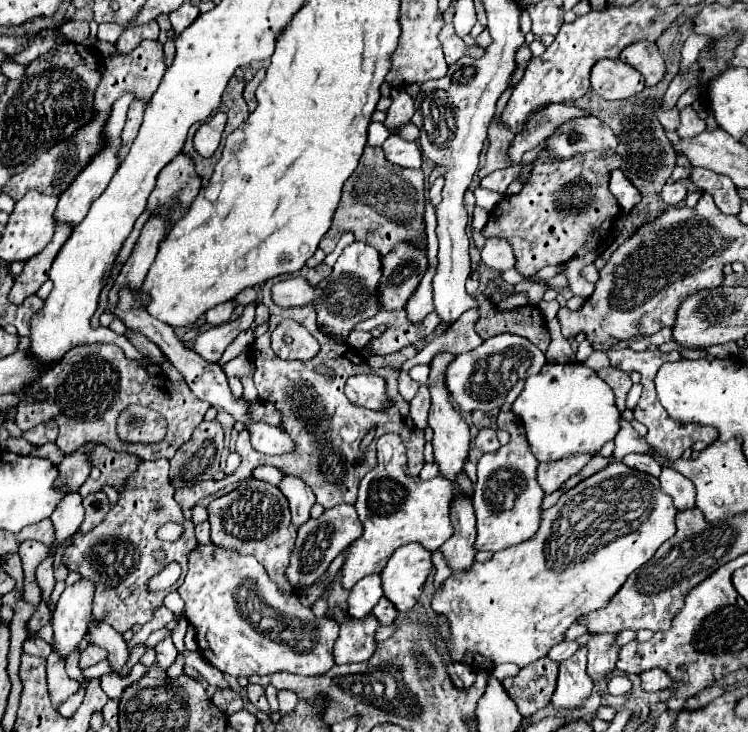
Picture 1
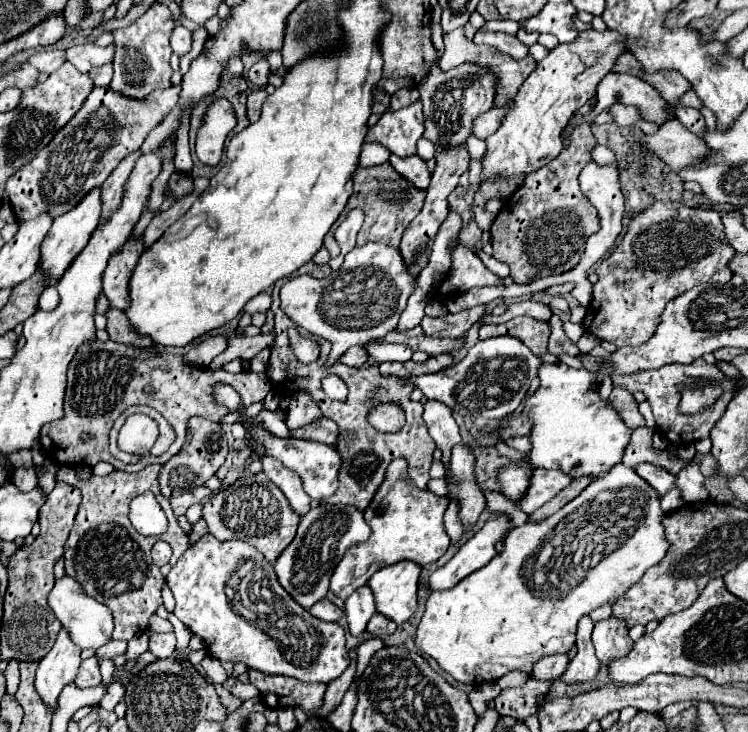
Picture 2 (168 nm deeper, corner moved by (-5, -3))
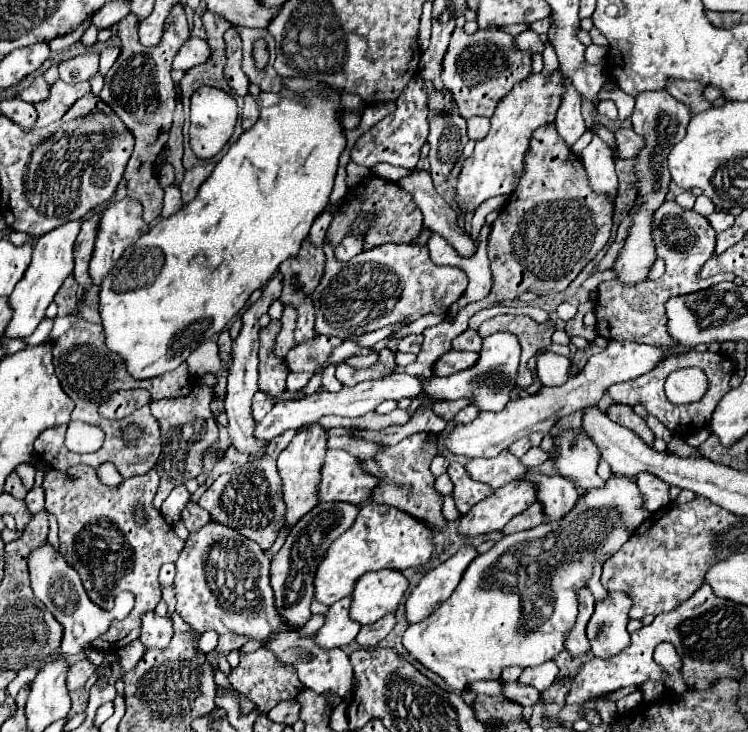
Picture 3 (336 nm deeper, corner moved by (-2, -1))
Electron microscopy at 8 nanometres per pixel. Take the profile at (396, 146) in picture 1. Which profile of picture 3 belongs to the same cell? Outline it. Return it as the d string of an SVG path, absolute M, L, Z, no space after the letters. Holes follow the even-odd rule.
M413 169L397 183L413 197L415 205L421 209L423 225L427 229L433 229L435 233L443 235L457 249L461 257L471 257L475 253L475 245L471 243L469 235L457 227L457 213L435 191L429 171Z

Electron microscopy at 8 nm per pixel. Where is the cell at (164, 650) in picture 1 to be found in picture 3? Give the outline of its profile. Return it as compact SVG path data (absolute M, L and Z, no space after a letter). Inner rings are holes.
M145 613L139 639L147 649L165 649L173 639L171 619L159 617L157 613Z

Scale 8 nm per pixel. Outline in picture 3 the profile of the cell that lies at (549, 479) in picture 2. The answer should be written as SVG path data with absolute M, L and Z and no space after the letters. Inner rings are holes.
M525 479L511 481L477 503L467 515L463 515L459 531L465 535L481 535L503 529L515 515L523 513L535 501L537 485Z

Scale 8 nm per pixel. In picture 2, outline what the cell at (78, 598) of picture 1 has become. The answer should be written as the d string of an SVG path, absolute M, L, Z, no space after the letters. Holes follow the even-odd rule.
M62 629L50 653L38 663L36 669L36 693L44 701L50 713L58 709L60 691L76 679L80 667L82 649L68 639L68 633Z

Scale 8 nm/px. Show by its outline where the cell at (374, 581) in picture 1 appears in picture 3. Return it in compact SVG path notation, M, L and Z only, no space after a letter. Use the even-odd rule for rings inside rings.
M351 595L343 597L341 601L329 607L325 625L317 631L317 637L315 637L317 645L325 649L343 647L357 637L361 625L357 625L357 621L349 617L349 605L351 605Z

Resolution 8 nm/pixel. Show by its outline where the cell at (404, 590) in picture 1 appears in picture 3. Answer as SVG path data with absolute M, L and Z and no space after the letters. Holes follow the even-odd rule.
M397 569L365 573L357 579L353 589L353 603L349 611L351 619L359 621L361 625L371 625L387 613L395 615L407 587L407 577Z

